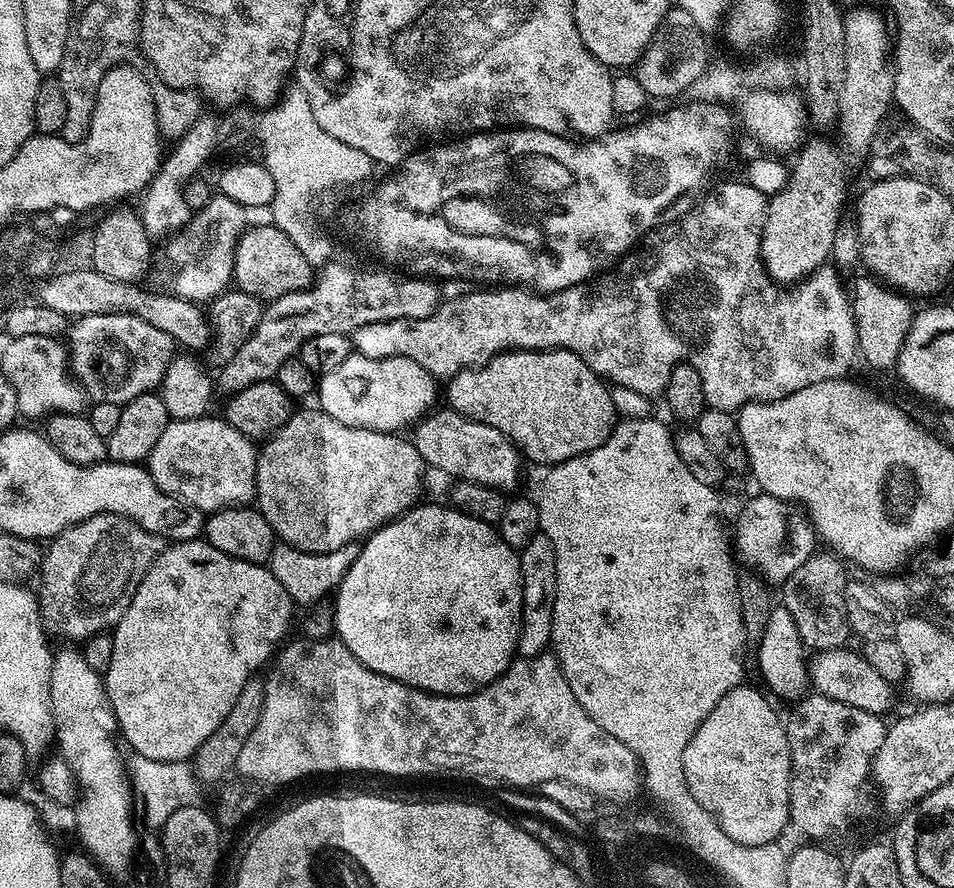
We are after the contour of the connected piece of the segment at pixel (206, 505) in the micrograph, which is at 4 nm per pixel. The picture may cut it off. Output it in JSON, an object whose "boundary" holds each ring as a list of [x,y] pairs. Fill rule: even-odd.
{"boundary":[[[214,416],[169,421],[158,438],[148,459],[148,469],[155,484],[167,493],[190,502],[203,513],[211,514],[226,507],[244,506],[253,501],[256,493],[257,447],[248,448],[252,440],[230,426],[227,420]]]}

